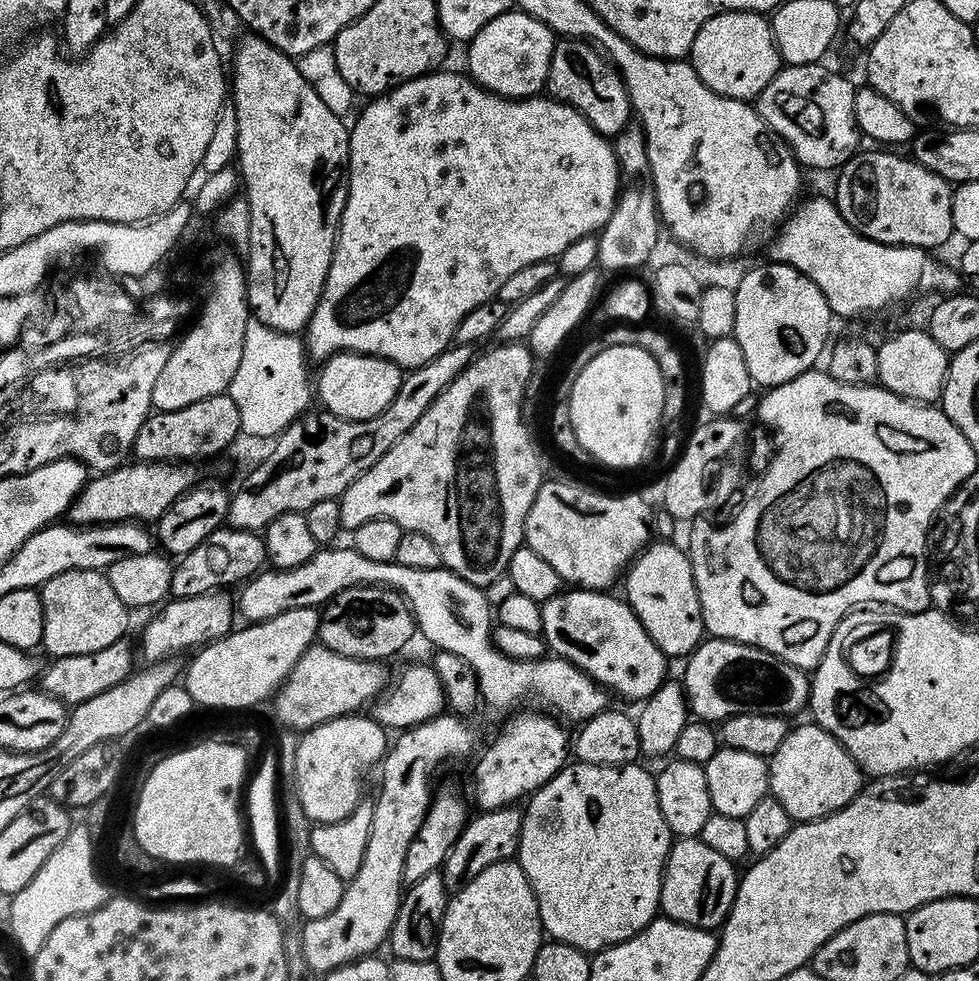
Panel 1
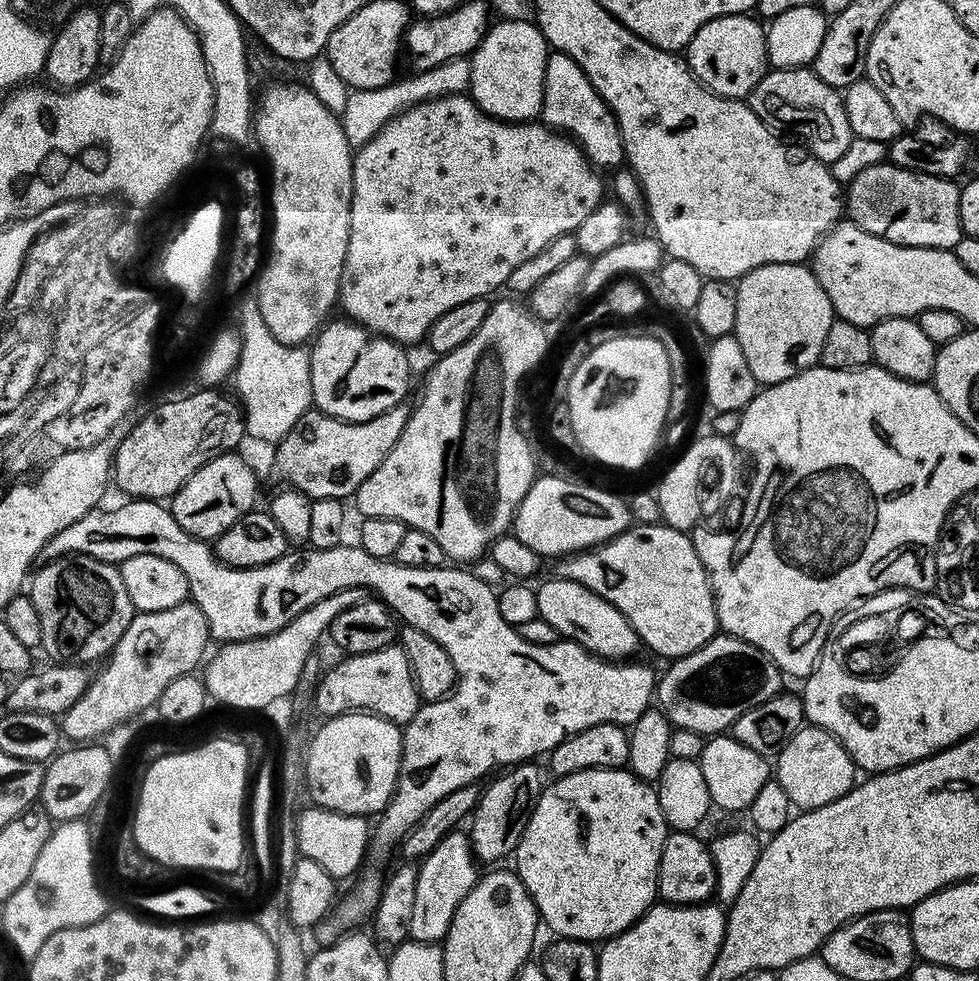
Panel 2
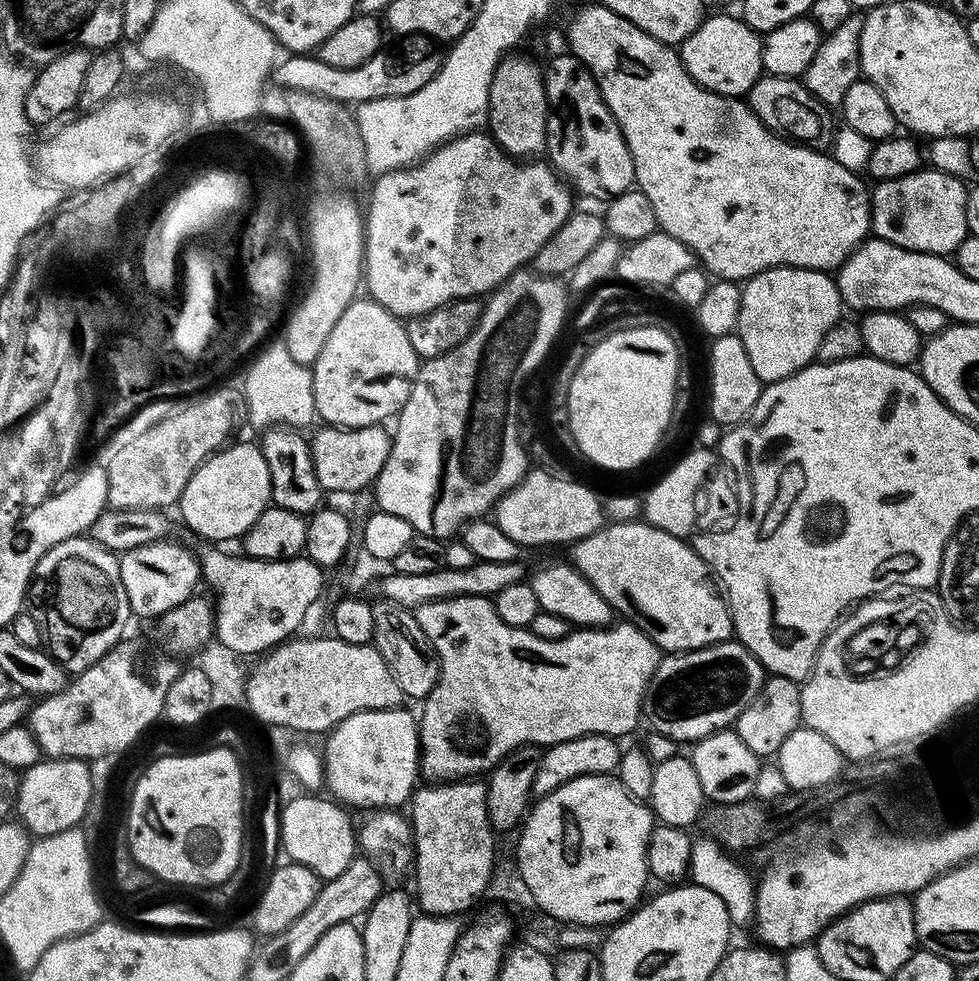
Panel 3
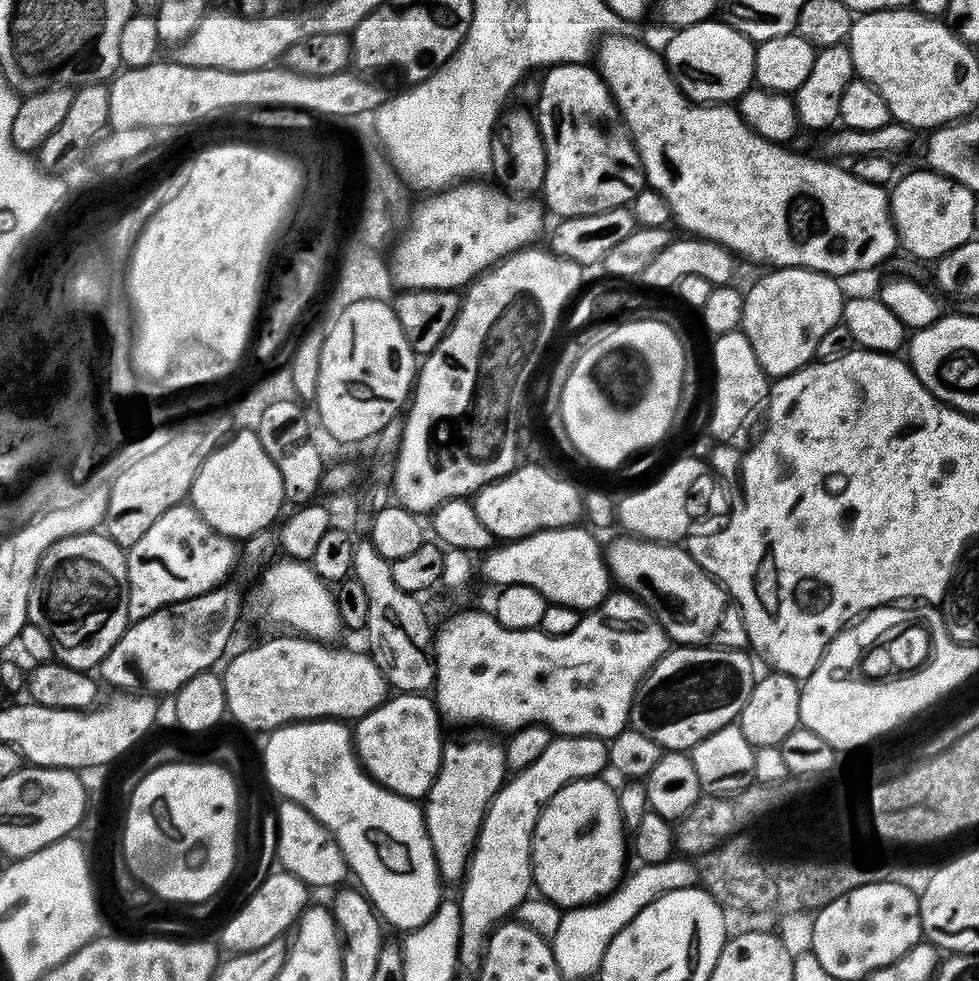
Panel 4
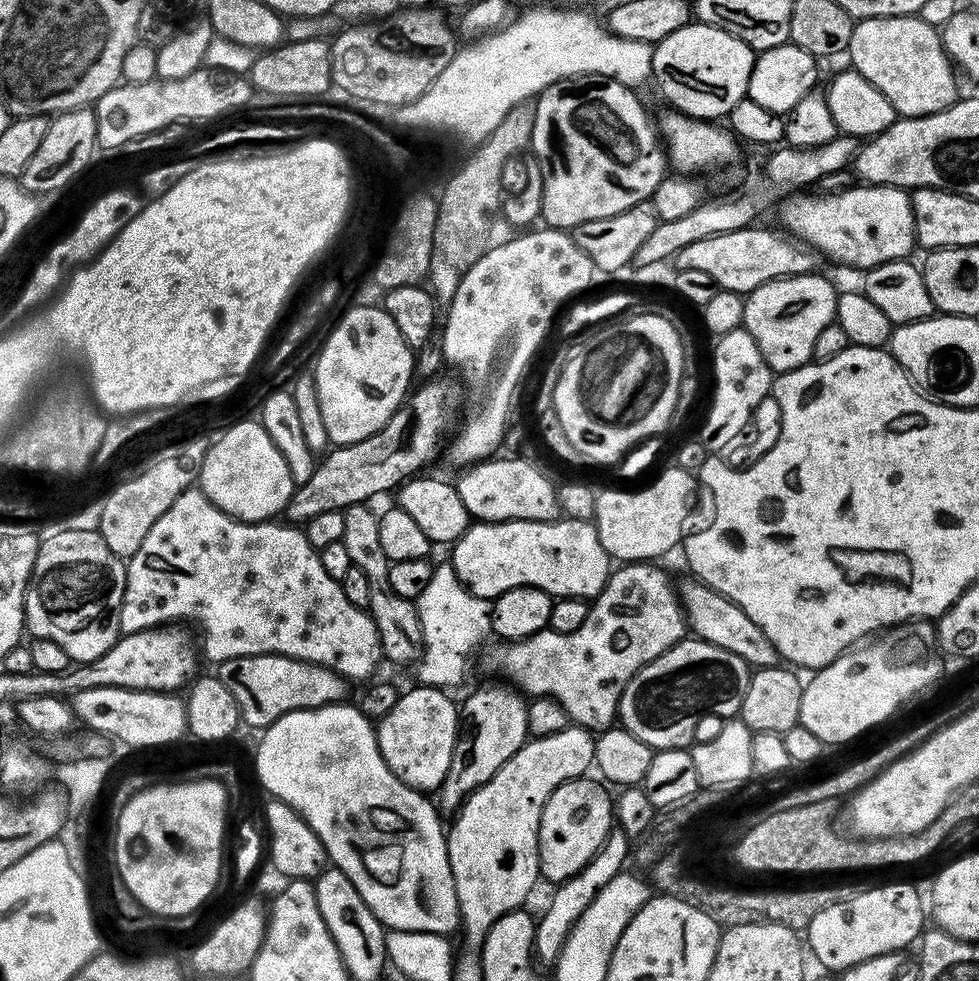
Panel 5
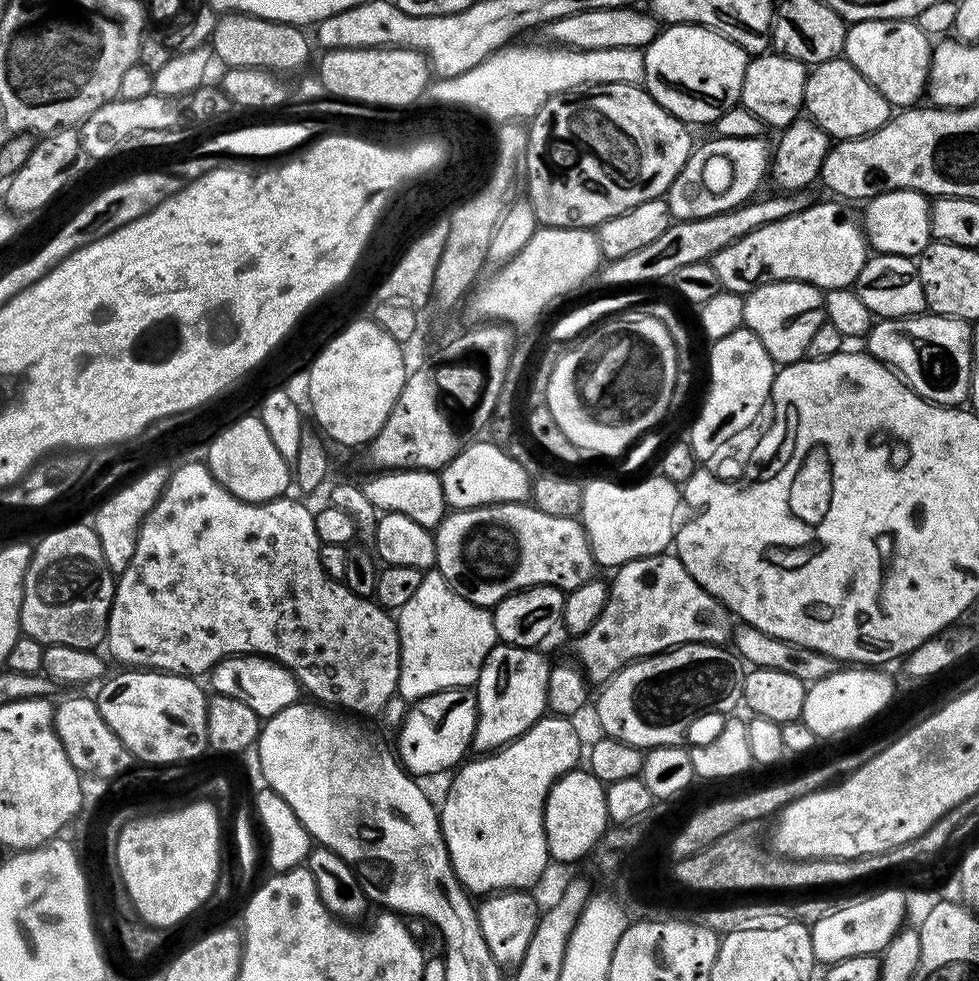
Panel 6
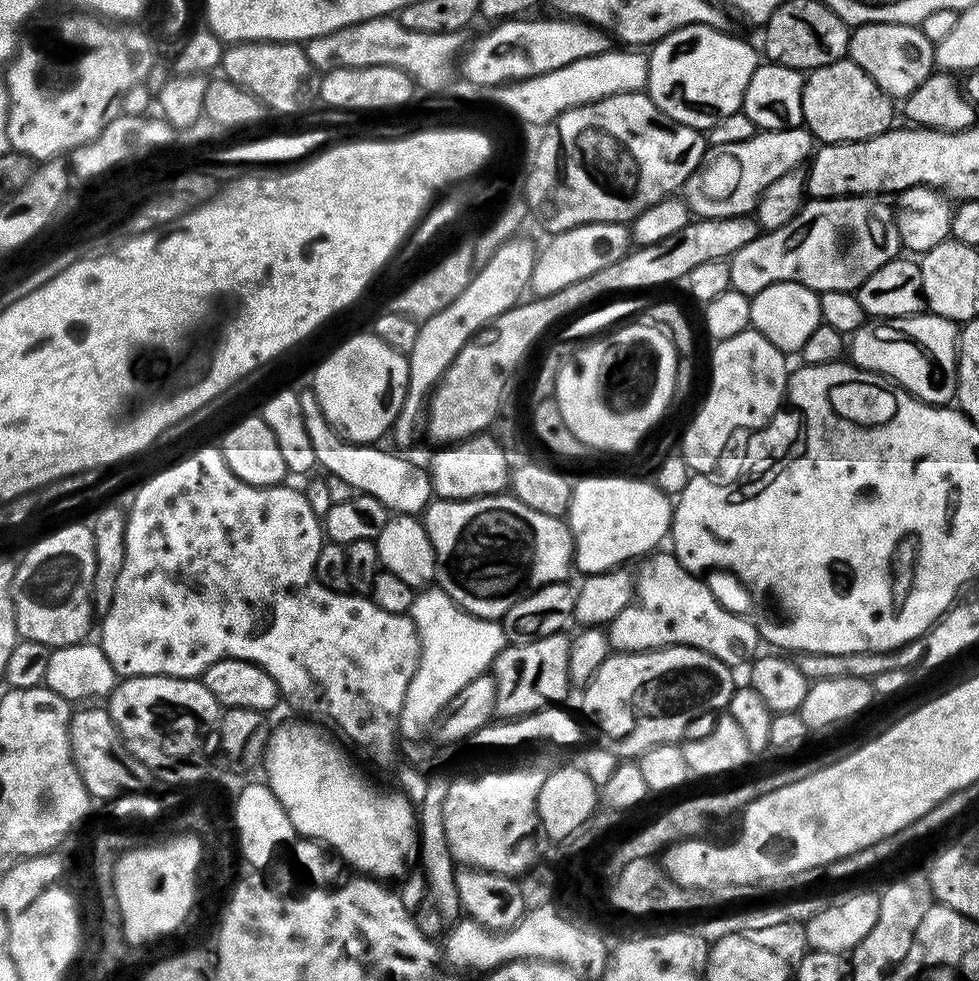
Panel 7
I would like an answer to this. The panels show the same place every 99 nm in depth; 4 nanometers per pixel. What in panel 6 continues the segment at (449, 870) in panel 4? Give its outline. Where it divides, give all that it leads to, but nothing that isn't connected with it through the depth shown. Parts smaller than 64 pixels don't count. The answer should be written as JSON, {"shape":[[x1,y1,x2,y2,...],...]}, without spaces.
{"shape":[[497,643,491,648,490,654,483,660,479,678,474,685,476,693,476,724,473,736,473,749,480,754,491,753,498,748,503,748,510,741,516,740,526,730,530,729,543,719,547,711,548,699,546,698,546,686,549,685,549,670,551,661,538,649,525,645,512,645]]}

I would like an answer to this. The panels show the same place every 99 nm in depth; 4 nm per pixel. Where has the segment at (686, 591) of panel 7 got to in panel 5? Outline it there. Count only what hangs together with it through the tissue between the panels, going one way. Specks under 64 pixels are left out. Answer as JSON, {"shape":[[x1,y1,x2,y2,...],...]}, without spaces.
{"shape":[[628,562,620,568,611,573,606,582,606,586,600,591,596,597,591,601,588,613,586,614,586,622,582,622,582,626,578,626,576,632,570,634,558,634,551,630,543,632,536,632,532,636,528,636,525,640,517,640,515,642,505,643,504,648,496,648,492,652,492,664,500,672,505,672,509,676,511,683,515,685,521,693,527,694,532,698,551,698,559,702,566,710,569,721,573,725,587,728,589,730,603,730,605,728,613,727,614,721,618,716,618,709,620,707,620,695,624,693,624,687,630,682,630,678,634,678,634,674,639,668,645,668,651,660,658,658,663,652,672,648,675,644,679,644,686,636,686,617,683,608,680,607,680,601,677,593,674,591,674,584,668,581,668,576,660,568,655,568,657,565,652,562]]}

